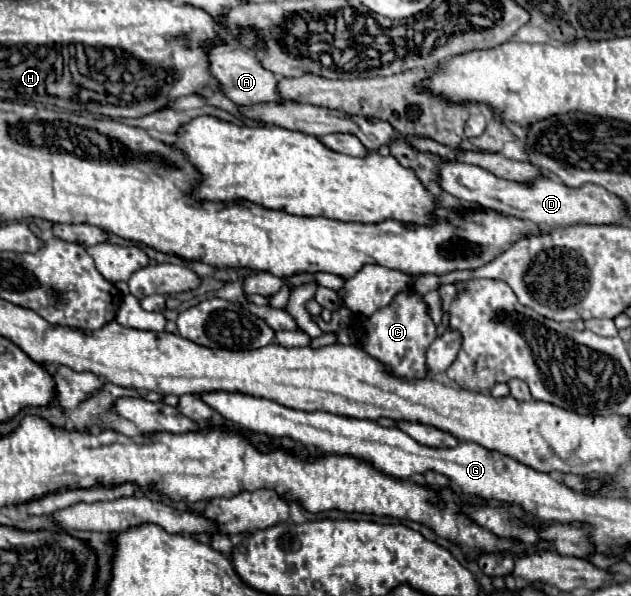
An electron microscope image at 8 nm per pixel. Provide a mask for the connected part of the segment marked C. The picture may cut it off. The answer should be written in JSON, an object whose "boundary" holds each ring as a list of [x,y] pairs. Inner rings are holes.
{"boundary":[[[400,292],[388,308],[382,308],[374,314],[374,320],[366,326],[366,336],[358,344],[362,346],[372,358],[386,364],[392,374],[406,376],[406,378],[424,378],[426,364],[424,364],[424,352],[436,338],[436,326],[432,318],[426,314],[426,304],[420,296]]]}

